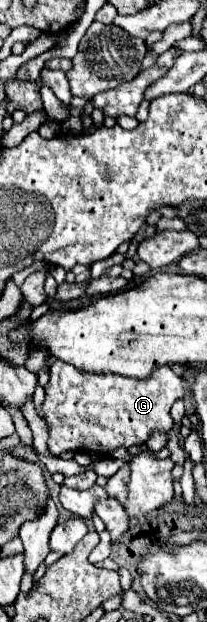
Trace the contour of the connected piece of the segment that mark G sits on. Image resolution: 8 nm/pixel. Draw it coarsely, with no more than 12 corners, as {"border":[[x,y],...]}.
{"border":[[51,360],[47,450],[109,456],[173,428],[185,398],[169,366],[149,378]]}

